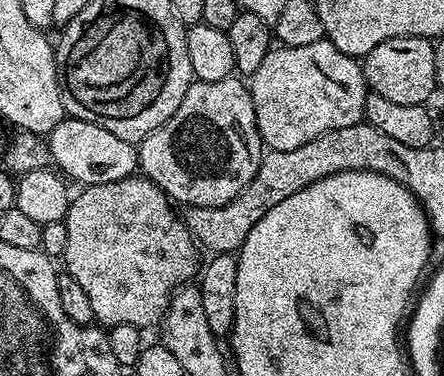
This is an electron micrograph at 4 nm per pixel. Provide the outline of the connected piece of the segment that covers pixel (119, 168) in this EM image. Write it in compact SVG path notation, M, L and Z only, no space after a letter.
M65 117L62 122L47 136L49 156L52 165L66 179L81 182L82 187L95 184L107 184L115 180L132 178L139 170L139 150L127 140L119 140L107 128L99 128L99 124L91 124L91 120Z

